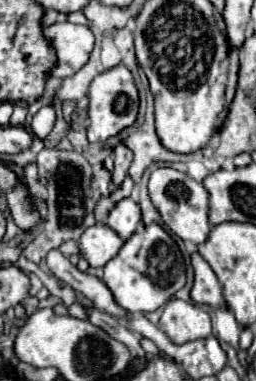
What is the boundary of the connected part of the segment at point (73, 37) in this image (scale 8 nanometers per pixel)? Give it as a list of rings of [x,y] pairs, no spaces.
[[[55,23],[43,29],[45,37],[53,43],[57,49],[59,63],[53,67],[51,75],[55,77],[69,77],[77,73],[87,61],[95,45],[95,35],[87,25],[75,25],[75,23]]]

